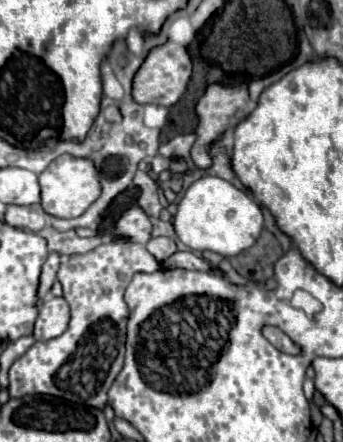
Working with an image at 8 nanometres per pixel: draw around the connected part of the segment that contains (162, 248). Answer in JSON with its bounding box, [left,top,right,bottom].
[148,236,176,262]

